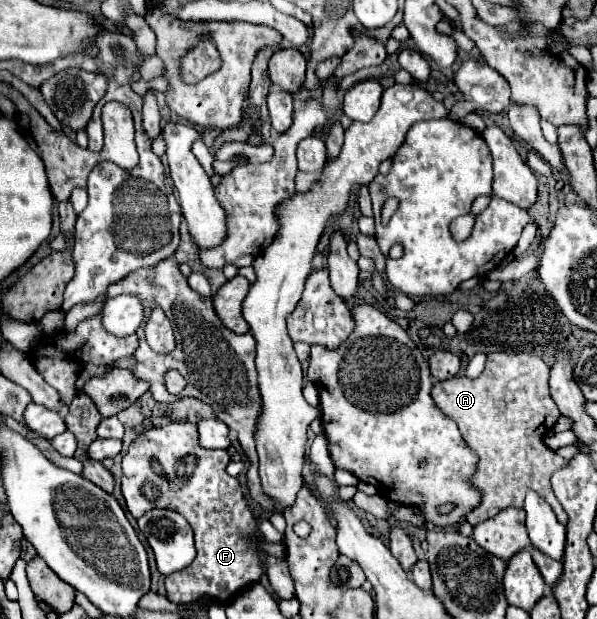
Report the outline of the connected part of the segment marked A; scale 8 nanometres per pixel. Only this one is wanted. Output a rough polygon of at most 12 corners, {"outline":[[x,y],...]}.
{"outline":[[493,352],[481,376],[433,386],[479,456],[475,526],[567,460],[543,444],[561,416],[539,356]]}

